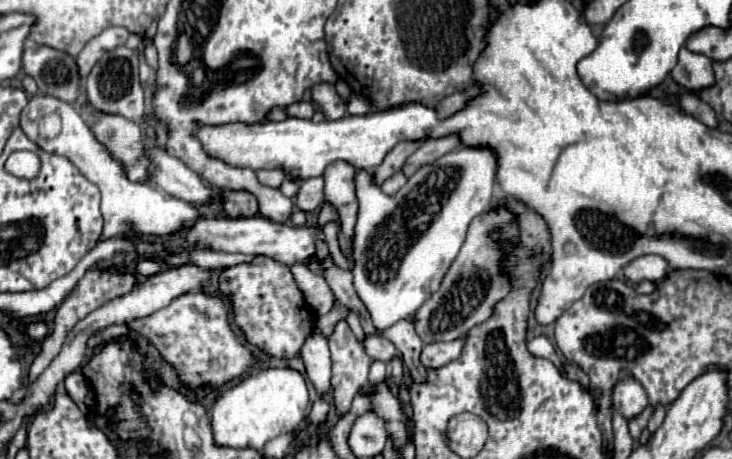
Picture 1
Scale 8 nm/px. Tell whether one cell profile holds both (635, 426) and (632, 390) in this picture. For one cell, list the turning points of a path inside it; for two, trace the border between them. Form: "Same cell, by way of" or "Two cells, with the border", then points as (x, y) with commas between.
Two cells, with the border (629, 420), (640, 415), (649, 406)

